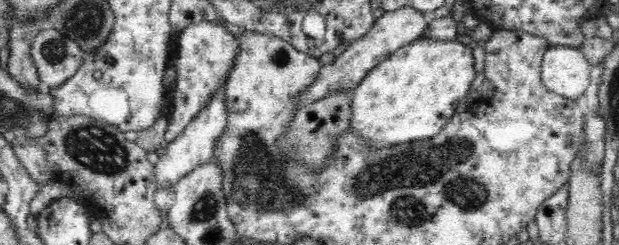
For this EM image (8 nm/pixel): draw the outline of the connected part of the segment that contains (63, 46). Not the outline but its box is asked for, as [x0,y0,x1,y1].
[31,26,85,89]

